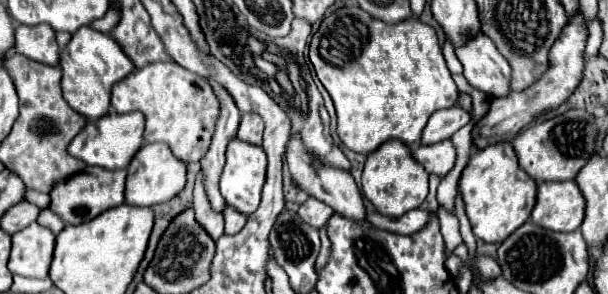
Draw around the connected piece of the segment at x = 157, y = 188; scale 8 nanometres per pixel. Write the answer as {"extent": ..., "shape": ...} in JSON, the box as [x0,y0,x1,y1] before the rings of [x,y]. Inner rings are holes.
{"extent":[125,144,187,206],"shape":[[[143,144],[127,168],[125,202],[131,206],[153,206],[177,196],[187,182],[187,164],[173,156],[167,144]]]}

